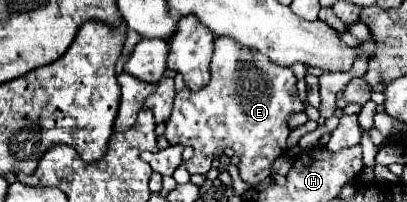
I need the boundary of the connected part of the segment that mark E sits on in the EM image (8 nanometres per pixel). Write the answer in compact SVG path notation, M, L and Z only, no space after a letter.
M225 37L215 39L215 51L213 51L213 59L211 59L211 81L199 91L181 89L175 95L173 113L165 123L167 125L165 137L169 143L191 145L195 149L193 159L187 163L187 171L191 175L207 173L211 169L213 159L221 151L233 149L233 153L241 159L241 163L239 163L241 179L249 185L255 185L255 183L263 181L265 177L269 177L271 163L279 155L283 155L283 151L287 147L287 135L289 135L287 119L295 113L301 113L303 103L291 95L297 79L289 67L279 67L267 59L245 59L243 61L241 53L243 53L243 47L239 47L239 43L235 43L233 39L225 39Z

